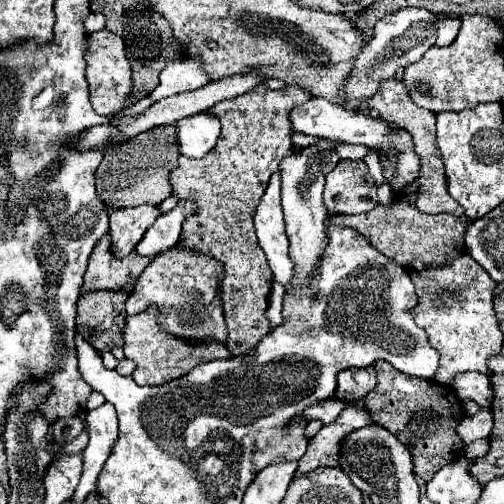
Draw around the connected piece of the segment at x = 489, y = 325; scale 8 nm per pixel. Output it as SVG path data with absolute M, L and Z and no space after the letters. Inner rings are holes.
M469 254L453 258L445 266L427 266L409 276L417 292L417 304L411 308L411 314L441 356L435 382L449 386L461 372L491 376L487 362L501 350L501 330L493 308L497 282Z

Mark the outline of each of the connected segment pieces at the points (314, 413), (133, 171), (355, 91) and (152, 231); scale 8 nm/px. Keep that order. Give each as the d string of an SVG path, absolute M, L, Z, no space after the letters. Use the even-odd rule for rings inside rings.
M329 398L327 402L321 402L319 406L309 408L307 414L303 414L303 416L305 416L305 420L321 420L323 424L331 424L341 414L341 410L345 406L347 404L341 402L341 400L337 400L337 398Z
M173 124L145 130L135 138L115 144L111 150L107 150L103 162L99 164L99 172L95 174L99 196L103 198L103 202L107 202L111 210L129 206L133 208L141 204L161 204L165 198L171 196L169 172L175 170L179 156L181 152L177 130Z
M403 8L395 14L387 14L381 18L375 28L371 40L363 46L359 56L355 58L351 78L343 82L341 98L345 100L345 108L353 112L367 112L367 98L379 90L381 82L393 78L397 72L405 70L405 66L419 62L421 56L435 44L437 40L437 18L425 8Z
M183 200L171 212L159 216L155 220L155 224L145 232L143 240L137 244L137 254L155 256L155 254L161 254L161 252L169 250L171 246L175 246L181 238L181 226L183 226L185 218L195 214L195 208L197 208L195 202Z

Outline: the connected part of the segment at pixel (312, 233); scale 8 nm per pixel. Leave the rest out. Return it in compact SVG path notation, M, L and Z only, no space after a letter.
M319 138L315 146L307 146L301 150L293 150L291 156L283 158L279 164L279 174L281 174L281 202L283 202L283 212L285 212L285 224L287 224L287 236L289 236L289 254L295 262L295 278L293 284L307 284L307 278L315 264L319 262L323 248L327 246L327 236L325 236L325 218L327 210L321 202L323 186L325 186L325 176L331 172L337 162L339 154L335 152L335 146L341 142Z

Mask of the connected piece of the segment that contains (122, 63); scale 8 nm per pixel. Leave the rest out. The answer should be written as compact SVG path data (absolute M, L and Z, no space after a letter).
M99 30L87 36L87 82L89 82L89 98L97 114L113 114L121 110L123 106L129 106L127 96L131 92L131 66L125 56L125 46L121 36L109 32L109 30Z

